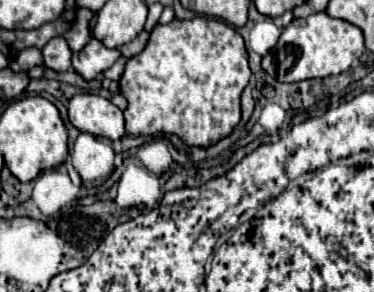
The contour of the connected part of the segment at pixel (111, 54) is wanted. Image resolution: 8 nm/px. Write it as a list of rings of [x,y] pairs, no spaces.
[[[90,34],[88,44],[80,52],[72,54],[72,66],[76,68],[76,72],[82,78],[92,80],[100,72],[110,68],[118,58],[120,58],[120,50],[114,50],[114,48],[110,50],[110,48],[102,46],[102,42],[98,42],[94,38],[94,34]]]

